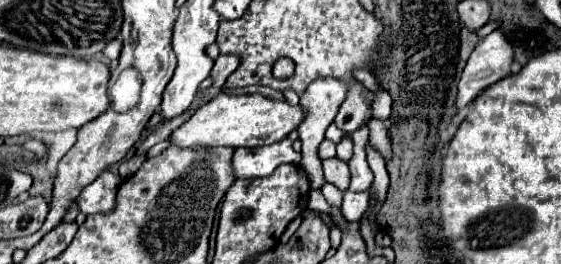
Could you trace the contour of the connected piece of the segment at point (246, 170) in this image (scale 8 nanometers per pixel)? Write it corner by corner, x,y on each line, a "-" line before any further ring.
280,140
280,144
260,146
260,148
236,148
232,156
232,172
236,178
258,178
268,176
282,162
300,164
302,156
294,152
290,140

